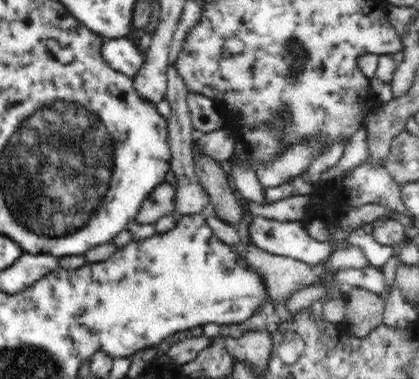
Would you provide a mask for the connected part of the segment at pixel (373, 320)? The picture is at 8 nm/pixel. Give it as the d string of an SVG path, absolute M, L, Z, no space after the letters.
M351 288L347 294L343 321L349 323L351 334L365 337L383 322L385 306L386 301L378 294L363 288Z

